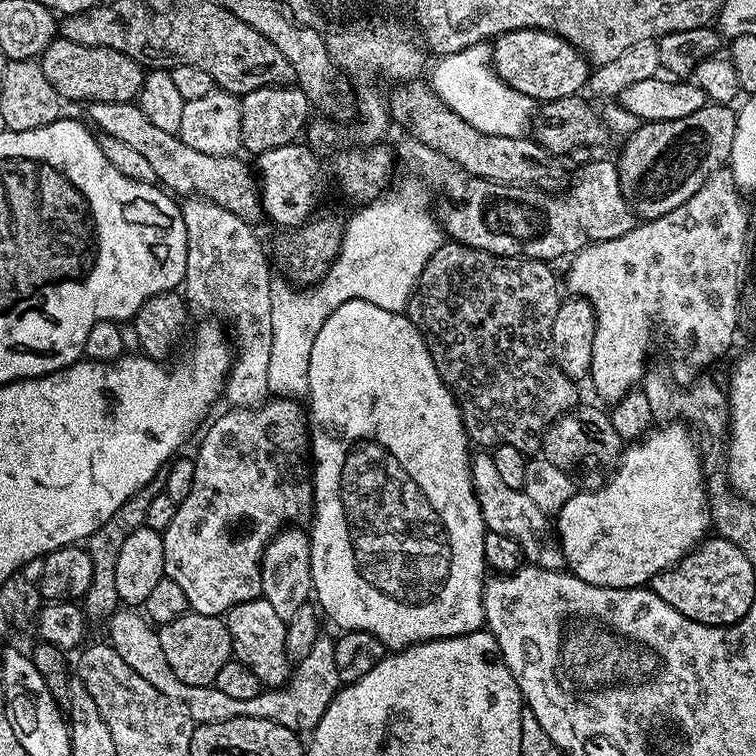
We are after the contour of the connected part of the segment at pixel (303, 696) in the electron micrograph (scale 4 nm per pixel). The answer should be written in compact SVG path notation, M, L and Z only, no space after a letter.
M124 606L107 617L107 639L112 649L122 654L122 662L130 666L136 674L142 674L154 690L162 690L170 698L182 702L186 710L192 716L196 724L209 724L210 722L224 722L230 718L245 716L246 718L266 718L270 722L278 722L297 734L311 733L318 726L322 714L330 706L330 702L340 691L342 685L338 678L338 665L334 662L335 639L316 639L310 646L310 652L306 657L295 661L288 680L278 688L262 690L254 698L246 698L246 702L238 702L222 694L215 686L203 688L202 686L186 686L174 670L166 662L166 654L162 654L162 642L159 631L154 630L153 625L139 611Z

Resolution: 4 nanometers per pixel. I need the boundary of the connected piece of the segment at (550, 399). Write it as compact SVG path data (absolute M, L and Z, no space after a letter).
M445 242L441 244L435 254L426 262L422 270L420 280L416 283L416 288L408 300L406 315L414 322L414 326L422 334L426 346L430 350L430 358L434 358L434 366L442 378L442 382L452 391L457 404L460 405L460 413L464 419L464 429L468 431L469 441L473 445L484 450L491 450L497 444L514 446L518 451L525 454L536 454L541 451L542 441L545 432L560 419L561 416L568 415L577 407L576 388L577 381L570 379L566 374L562 374L560 367L554 362L552 357L552 331L554 330L554 314L558 314L558 306L562 299L560 288L556 285L556 276L551 272L549 265L543 260L528 260L525 256L495 256L489 252L483 252L477 248L467 248L464 244L455 242Z

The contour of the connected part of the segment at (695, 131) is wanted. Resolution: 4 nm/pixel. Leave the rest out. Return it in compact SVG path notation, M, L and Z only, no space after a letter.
M707 102L686 118L641 123L639 130L623 141L624 153L618 159L620 185L637 217L645 221L670 214L729 163L736 113L735 107Z

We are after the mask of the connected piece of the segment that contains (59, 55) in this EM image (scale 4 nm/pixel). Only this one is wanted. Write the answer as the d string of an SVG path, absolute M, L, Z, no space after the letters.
M57 38L41 52L38 63L50 86L60 95L61 101L84 100L83 102L133 103L139 97L145 69L134 58L109 48L91 48L78 42Z

